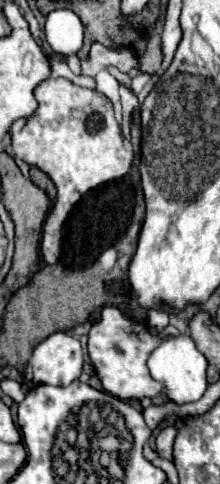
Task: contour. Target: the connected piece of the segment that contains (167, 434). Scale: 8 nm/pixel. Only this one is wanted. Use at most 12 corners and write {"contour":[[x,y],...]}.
{"contour":[[166,426],[156,436],[156,452],[166,460],[172,456],[178,430]]}

